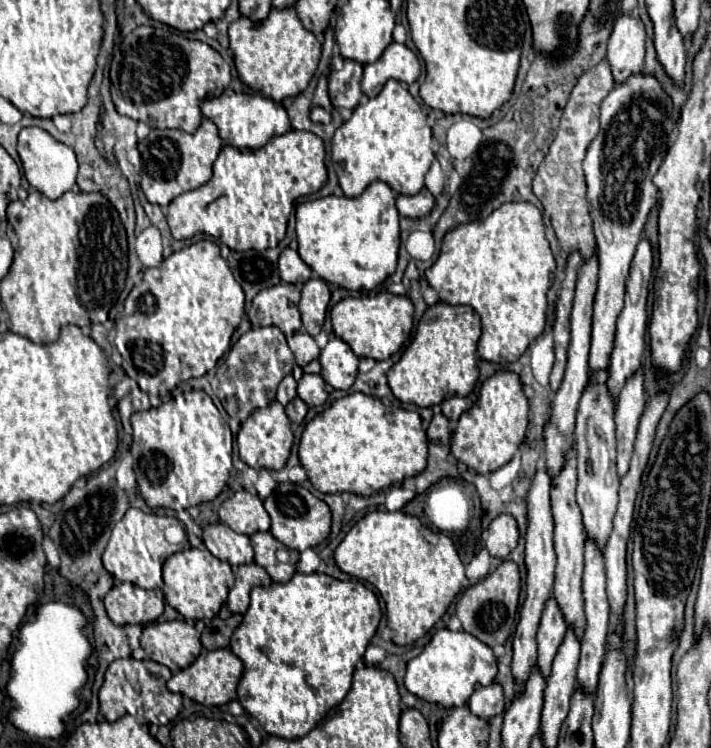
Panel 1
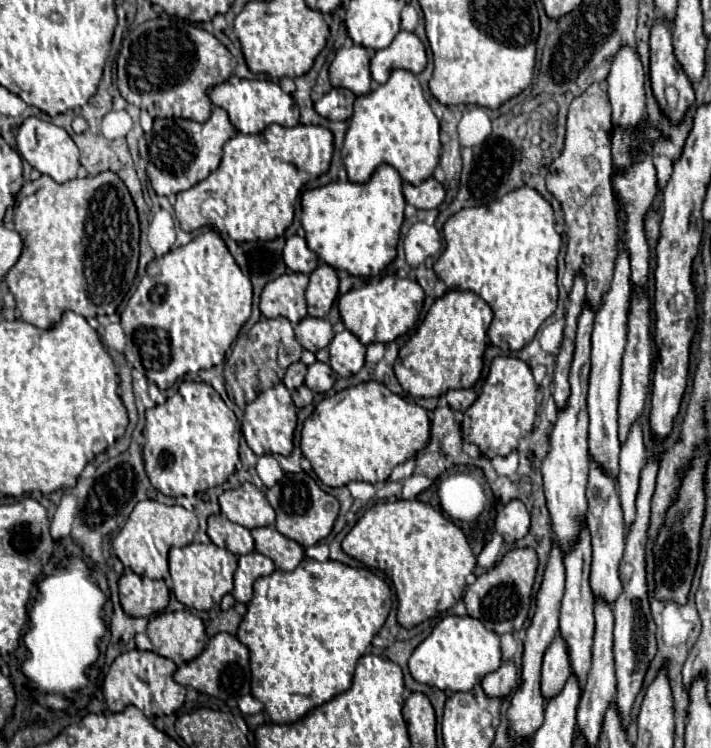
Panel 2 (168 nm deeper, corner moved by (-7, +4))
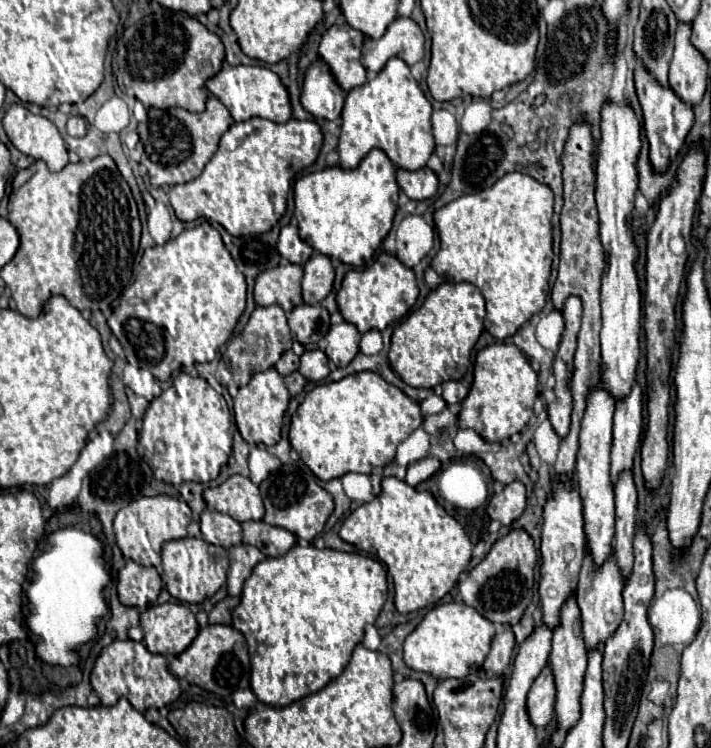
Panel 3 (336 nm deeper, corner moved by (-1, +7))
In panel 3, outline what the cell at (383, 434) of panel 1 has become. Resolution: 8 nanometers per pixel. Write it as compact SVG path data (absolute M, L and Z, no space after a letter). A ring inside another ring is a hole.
M361 371L335 383L321 383L313 391L309 391L291 419L289 441L291 447L299 453L299 457L305 461L305 465L321 481L331 481L343 477L345 473L371 475L373 469L389 465L395 459L397 445L405 441L417 427L421 427L421 423L423 415L419 411L419 403L411 401L395 385L385 383L377 373Z

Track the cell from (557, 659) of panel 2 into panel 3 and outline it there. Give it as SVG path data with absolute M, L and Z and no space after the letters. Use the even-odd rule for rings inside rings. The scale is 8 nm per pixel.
M547 665L539 677L535 679L529 695L527 695L527 711L531 717L531 723L537 729L543 729L555 715L555 697L557 697L557 687L555 687L555 677L551 667Z

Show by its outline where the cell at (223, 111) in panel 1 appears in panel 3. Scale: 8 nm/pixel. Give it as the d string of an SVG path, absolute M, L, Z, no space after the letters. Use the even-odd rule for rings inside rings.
M223 65L221 73L207 81L209 93L213 93L231 113L235 121L247 121L251 117L263 117L275 123L285 123L291 119L291 103L287 89L281 79L267 67L245 67L245 65Z

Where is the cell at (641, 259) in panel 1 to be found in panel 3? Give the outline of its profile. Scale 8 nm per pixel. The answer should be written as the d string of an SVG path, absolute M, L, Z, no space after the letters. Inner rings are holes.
M635 381L631 391L617 399L615 419L613 419L613 449L611 449L611 479L617 481L617 475L623 469L633 467L633 455L641 441L641 427L643 427L643 415L641 415L641 399L643 391L641 385Z

